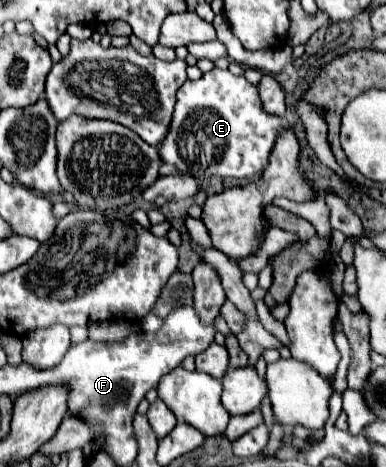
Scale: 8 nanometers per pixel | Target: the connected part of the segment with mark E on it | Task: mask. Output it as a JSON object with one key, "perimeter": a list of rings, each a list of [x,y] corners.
{"perimeter":[[[213,68],[199,80],[187,80],[177,94],[173,124],[167,138],[161,142],[161,160],[191,176],[205,176],[205,152],[211,152],[211,174],[231,178],[259,176],[267,164],[273,144],[283,130],[293,124],[283,116],[271,116],[263,110],[257,86],[245,76],[233,76],[229,70]]]}

